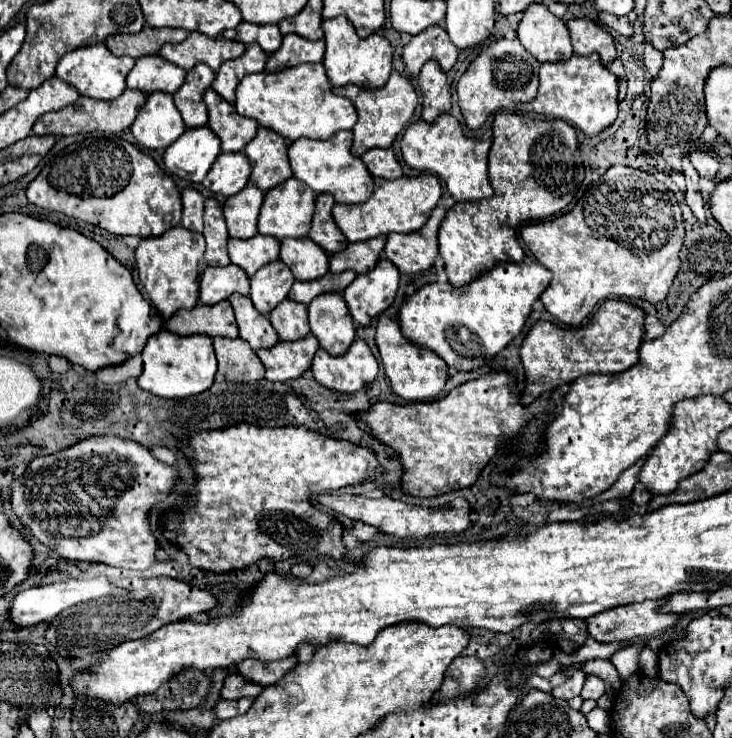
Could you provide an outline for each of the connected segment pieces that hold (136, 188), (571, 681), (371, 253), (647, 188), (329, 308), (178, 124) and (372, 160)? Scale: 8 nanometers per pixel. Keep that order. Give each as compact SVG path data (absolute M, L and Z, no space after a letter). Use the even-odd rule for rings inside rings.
M74 134L60 138L54 144L54 148L46 154L44 168L40 170L40 174L28 184L26 198L40 208L80 218L118 236L162 236L168 228L178 226L182 216L182 200L174 180L164 170L160 170L152 156L140 152L134 144L118 136Z
M576 670L564 684L560 684L558 688L554 688L552 694L558 696L558 698L562 698L562 700L570 700L570 698L574 698L574 696L580 694L584 680L586 680L586 674L582 670Z
M378 236L378 240L362 240L358 244L348 244L348 248L330 256L330 272L344 272L344 270L354 270L356 274L370 272L380 260L384 242L386 236Z
M618 164L612 166L594 188L586 190L568 214L528 224L522 228L520 236L536 260L552 272L552 280L542 292L540 302L560 322L580 326L594 306L608 298L638 298L650 304L658 304L666 298L680 266L678 252L684 242L684 220L670 188L648 172Z
M328 292L326 296L316 296L308 304L308 316L312 334L328 354L342 356L354 342L356 328L342 294Z
M152 92L146 98L146 104L140 108L132 134L136 142L144 148L168 148L184 134L186 126L180 112L174 106L174 100L166 92Z
M374 148L374 150L368 150L366 154L362 154L362 162L366 164L368 172L376 178L400 178L402 176L402 166L398 164L392 148Z

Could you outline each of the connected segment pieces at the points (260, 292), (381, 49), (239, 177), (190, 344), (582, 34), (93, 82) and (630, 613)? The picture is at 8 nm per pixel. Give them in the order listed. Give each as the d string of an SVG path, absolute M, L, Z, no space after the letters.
M274 260L274 264L262 266L250 278L250 300L254 302L254 308L258 312L270 314L272 308L288 298L292 284L294 274L286 268L286 264L282 264L282 260Z
M344 16L324 20L322 30L326 42L326 54L322 64L332 86L356 84L360 88L382 88L386 84L392 72L392 48L384 36L370 34L368 38L358 38L354 26L350 26L350 22Z
M222 152L202 184L214 194L234 196L248 184L248 178L250 162L246 160L244 152Z
M162 328L158 334L150 336L144 350L144 372L138 378L142 390L152 392L160 398L186 398L208 390L214 382L216 374L216 356L212 348L212 338L194 334L194 336L178 336Z
M574 18L574 20L568 20L566 26L572 36L574 54L590 56L592 52L598 52L602 64L608 64L616 58L616 48L610 32L606 32L590 18Z
M104 42L100 44L92 44L92 46L82 46L76 48L68 54L62 56L62 60L56 66L56 76L72 86L78 88L78 92L82 96L90 96L96 100L112 100L118 94L124 92L126 88L126 76L134 66L134 58L132 56L114 56Z
M646 600L642 604L624 604L622 608L602 612L602 616L590 616L590 620L586 620L588 634L600 642L622 642L632 638L650 638L670 630L682 616L656 612L662 602L664 600Z

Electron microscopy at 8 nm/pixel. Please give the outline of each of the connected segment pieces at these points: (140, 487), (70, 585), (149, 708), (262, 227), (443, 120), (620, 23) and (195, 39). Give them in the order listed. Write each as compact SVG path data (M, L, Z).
M98 434L98 436L90 436L84 438L60 452L54 452L50 456L36 456L24 470L22 476L16 476L10 484L10 506L12 512L20 518L22 526L26 530L30 530L30 534L40 540L44 546L48 546L52 552L56 552L60 558L64 560L78 560L78 562L102 562L106 566L116 566L116 568L130 568L130 570L146 570L152 566L154 562L154 550L158 548L156 538L150 532L150 524L148 524L148 508L152 508L156 504L156 496L158 494L166 494L170 492L170 488L178 482L178 470L174 466L168 466L160 460L156 460L148 448L126 440L126 438L118 438L118 436L108 436L108 434Z
M102 576L100 578L94 578L94 580L74 580L74 582L60 582L60 584L36 586L36 588L28 588L28 590L18 592L12 598L10 608L8 608L8 616L10 616L10 622L16 628L22 630L22 628L30 628L30 626L36 626L36 624L42 624L42 622L52 620L64 608L76 606L80 602L88 602L88 600L94 600L94 598L102 598L102 596L120 596L122 592L126 592L126 590L116 588L112 582L108 582Z
M186 670L160 686L154 694L138 696L140 710L152 714L160 710L190 710L196 708L210 690L210 678L200 670Z
M294 176L286 182L278 184L278 188L272 188L270 192L264 194L264 204L262 204L260 216L258 216L258 232L274 236L278 240L308 236L312 214L314 214L314 198L316 198L316 194Z
M438 116L432 124L418 120L410 124L402 136L402 158L410 168L430 172L446 182L448 192L456 202L472 202L490 196L492 186L488 182L488 148L490 142L466 138L460 122L450 116Z
M600 14L600 24L606 28L616 30L622 36L632 36L632 26L626 16L610 16L610 14Z
M190 32L188 38L180 44L164 44L160 48L160 56L168 62L184 68L186 72L194 68L194 64L204 62L214 72L220 68L224 60L232 60L242 56L244 52L242 42L226 40L226 38L208 38L200 32Z

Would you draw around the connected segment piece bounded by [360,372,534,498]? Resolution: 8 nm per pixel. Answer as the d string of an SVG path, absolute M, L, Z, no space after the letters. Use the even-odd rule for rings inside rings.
M492 372L460 384L438 400L402 406L376 402L360 414L360 422L370 428L378 442L390 446L398 454L404 468L402 490L406 494L420 498L442 496L472 486L500 446L514 438L514 434L534 418L534 414L520 404L520 396L512 394L514 386L510 374Z

